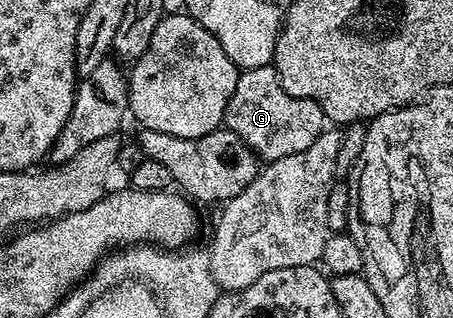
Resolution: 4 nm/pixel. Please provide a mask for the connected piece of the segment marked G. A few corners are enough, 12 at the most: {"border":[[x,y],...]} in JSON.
{"border":[[275,66],[241,70],[223,126],[261,160],[310,149],[326,129]]}

